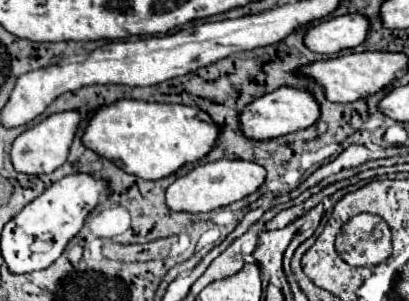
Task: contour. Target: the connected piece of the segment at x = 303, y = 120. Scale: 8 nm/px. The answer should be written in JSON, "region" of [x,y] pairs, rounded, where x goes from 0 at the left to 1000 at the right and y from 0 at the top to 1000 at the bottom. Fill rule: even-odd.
{"region":[[[699,286],[626,326],[582,385],[592,445],[606,465],[621,465],[621,472],[665,465],[665,458],[680,458],[680,452],[694,452],[694,445],[753,425],[753,419],[773,412],[778,392],[782,392],[782,359],[778,359],[773,332],[763,326],[763,312],[748,306],[748,299],[724,299],[724,292],[699,292]]]}

